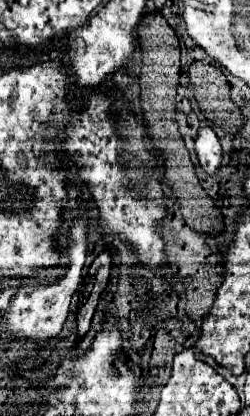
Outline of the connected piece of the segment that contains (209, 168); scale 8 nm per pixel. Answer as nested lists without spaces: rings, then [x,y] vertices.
[[[200,127],[194,143],[196,143],[196,153],[198,153],[202,169],[208,175],[214,175],[218,171],[218,167],[222,165],[222,147],[220,147],[220,141],[218,141],[214,129]]]

